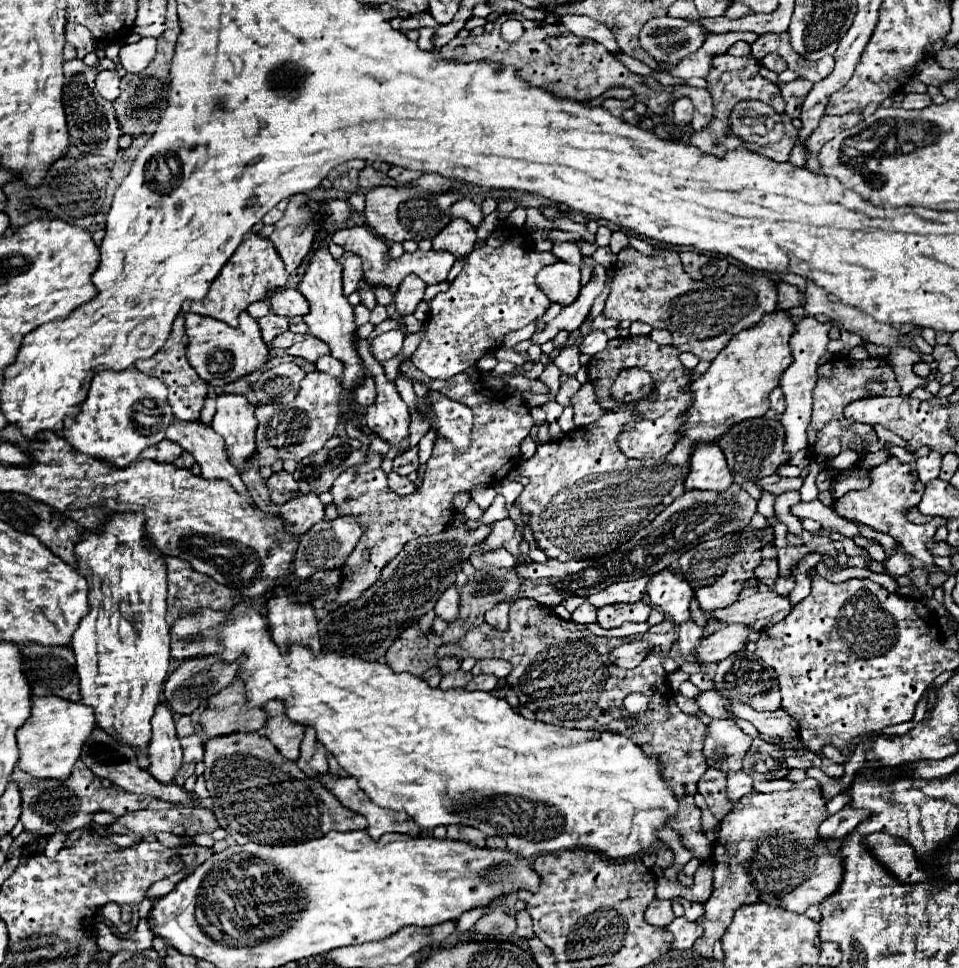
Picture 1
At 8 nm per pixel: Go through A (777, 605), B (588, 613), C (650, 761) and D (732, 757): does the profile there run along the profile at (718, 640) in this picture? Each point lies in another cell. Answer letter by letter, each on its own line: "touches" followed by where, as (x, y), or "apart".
A: touches (737, 622)
B: apart
C: apart
D: apart

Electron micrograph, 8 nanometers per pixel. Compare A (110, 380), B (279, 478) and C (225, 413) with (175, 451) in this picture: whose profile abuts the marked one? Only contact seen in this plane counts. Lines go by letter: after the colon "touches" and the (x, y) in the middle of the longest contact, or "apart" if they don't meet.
A: touches (150, 446)
B: apart
C: apart

